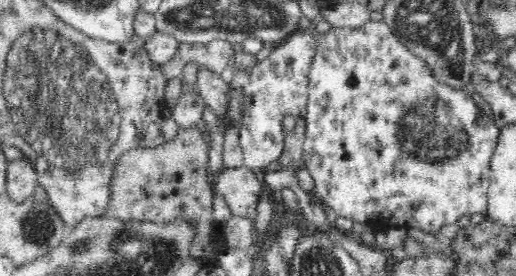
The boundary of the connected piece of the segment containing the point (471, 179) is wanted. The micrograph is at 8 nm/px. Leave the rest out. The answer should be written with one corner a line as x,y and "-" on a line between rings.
368,21
362,27
357,29
349,29
348,27
344,28
331,28
327,33
316,34
315,33
315,41
316,46
314,50
313,62
310,68
309,73
309,90
308,90
308,98
306,104
306,112
305,112
305,141
302,148
302,158
304,165
309,170
310,176
313,180
313,190
318,194
318,198
320,202
323,202
325,205
330,206
334,213
337,216
344,217
347,219
352,219
352,221
357,221
359,223
365,223
369,225
373,225
375,228
379,227
381,229
391,229
395,227
404,226
406,228
416,227
420,228
424,232
433,233
436,236
439,236
439,230
442,226
446,226
446,224
454,224
465,215
472,214
485,214
487,211
487,188
490,180
490,160
492,158
494,149
496,148
497,140
498,140
498,130
499,127
493,122
493,119
490,119
484,111
480,109
479,106
476,105
476,102
472,99
471,96
467,96
466,92
462,90
452,89
452,87
443,84
438,81
431,69
423,62
423,60
411,50
403,40
391,30
388,24
382,21

